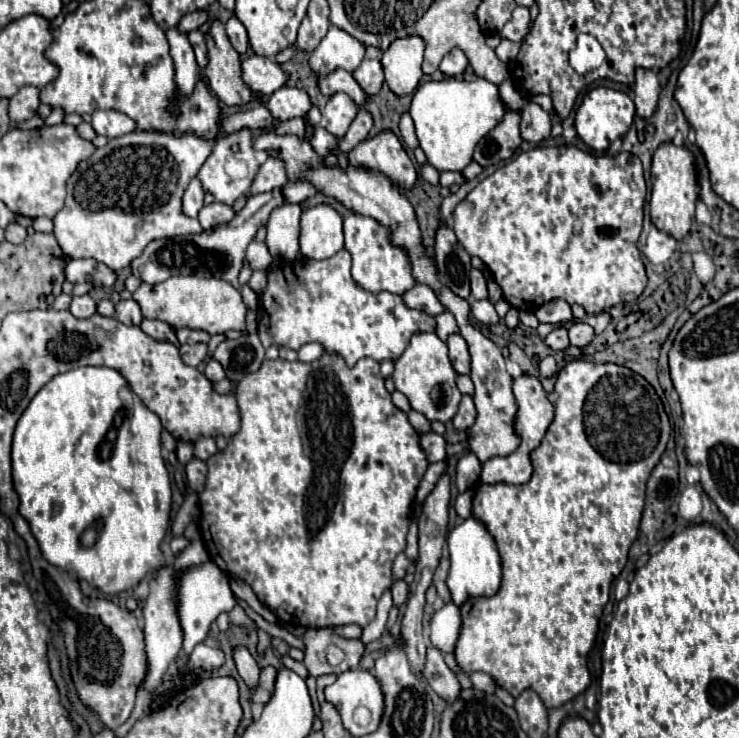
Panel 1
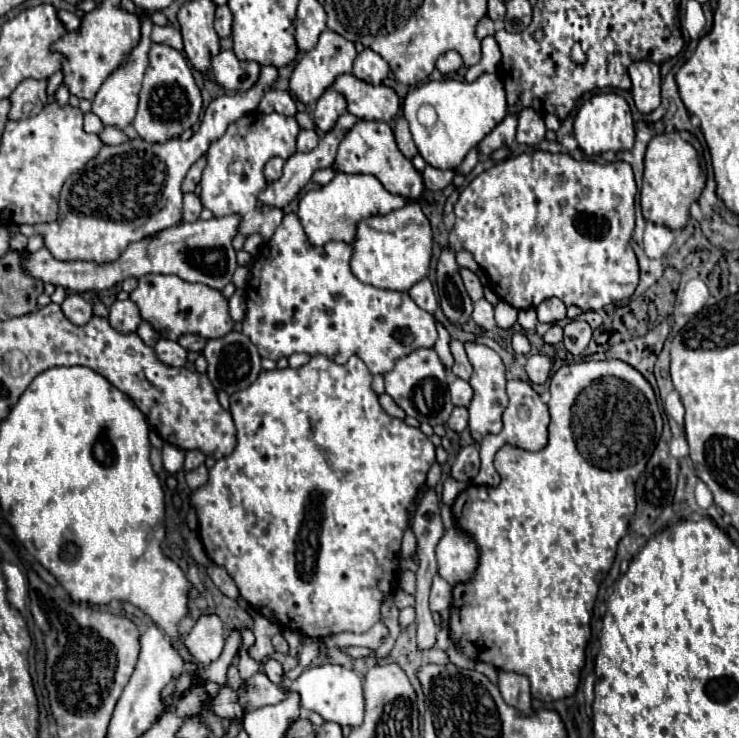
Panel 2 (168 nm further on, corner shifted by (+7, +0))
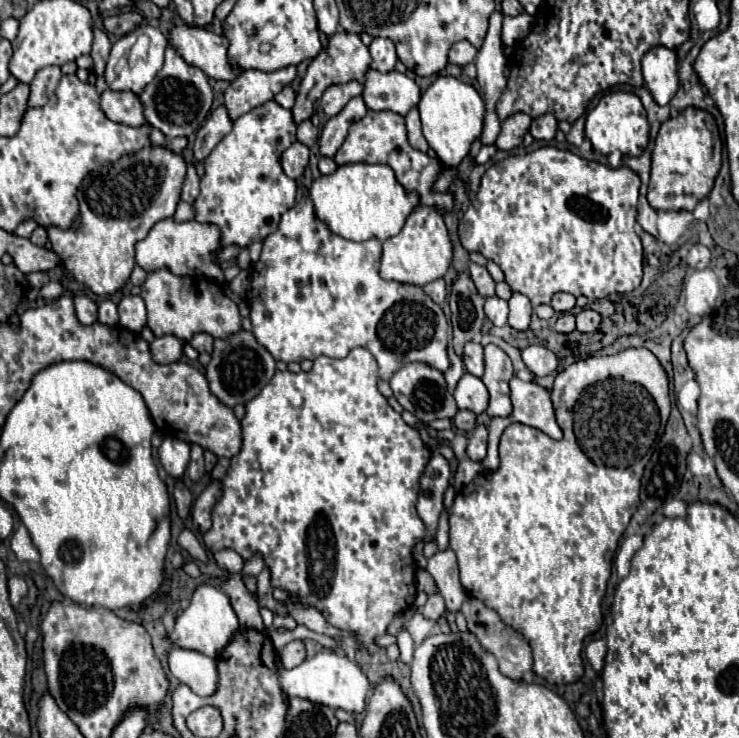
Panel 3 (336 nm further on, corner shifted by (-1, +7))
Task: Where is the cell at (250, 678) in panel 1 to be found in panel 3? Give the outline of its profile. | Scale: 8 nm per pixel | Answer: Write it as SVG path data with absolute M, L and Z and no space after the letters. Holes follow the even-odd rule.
M323 650L323 652L315 654L313 658L303 660L299 666L295 666L291 670L281 668L279 678L281 678L281 688L289 698L299 696L299 698L307 698L311 702L325 704L331 708L343 708L347 712L365 710L365 696L369 690L367 676L355 662L347 660L347 656L341 656L333 650Z

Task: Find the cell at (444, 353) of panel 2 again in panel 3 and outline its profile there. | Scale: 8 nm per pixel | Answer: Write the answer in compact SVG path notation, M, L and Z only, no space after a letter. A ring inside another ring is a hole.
M449 346L449 360L451 360L451 368L449 368L447 374L445 374L445 382L447 382L447 390L453 392L455 386L457 386L457 382L459 382L459 378L461 378L463 372L465 372L465 368L463 368L463 362L459 360L459 356L453 352L451 346Z

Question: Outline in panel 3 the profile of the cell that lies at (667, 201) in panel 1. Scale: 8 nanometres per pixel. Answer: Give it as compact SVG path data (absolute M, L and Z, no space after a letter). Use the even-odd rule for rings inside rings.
M699 108L681 110L659 128L653 148L653 168L647 200L655 210L693 210L699 200L709 196L719 174L721 160L713 156L713 134L709 130L709 112Z

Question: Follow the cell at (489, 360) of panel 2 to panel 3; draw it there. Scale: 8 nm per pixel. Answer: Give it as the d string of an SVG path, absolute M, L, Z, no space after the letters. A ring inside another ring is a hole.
M493 344L485 346L485 374L481 380L491 394L489 408L487 408L489 416L509 416L511 414L511 400L509 400L509 380L511 378L513 378L513 364L509 356Z

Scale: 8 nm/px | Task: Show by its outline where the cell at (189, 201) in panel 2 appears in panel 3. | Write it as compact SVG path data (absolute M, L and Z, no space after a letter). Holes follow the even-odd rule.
M189 164L187 176L185 176L185 182L183 182L183 190L181 190L181 200L193 204L197 196L199 196L199 176L197 176L193 164Z

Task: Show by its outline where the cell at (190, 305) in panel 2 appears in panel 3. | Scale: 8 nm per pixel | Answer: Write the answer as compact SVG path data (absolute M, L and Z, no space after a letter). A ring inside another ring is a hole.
M163 268L147 274L145 284L141 286L141 298L147 306L147 326L155 336L171 334L183 342L189 342L199 332L211 334L213 338L227 338L241 330L237 304L207 278L175 276L167 268Z

